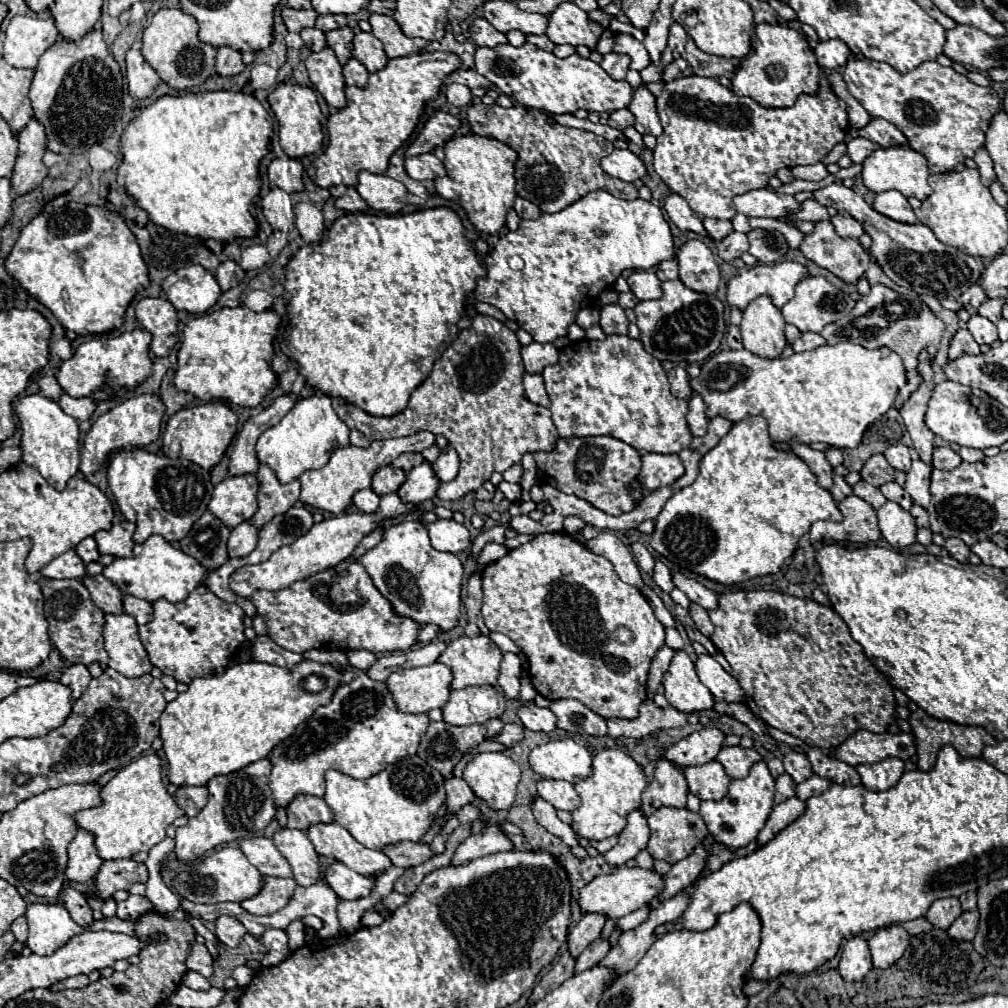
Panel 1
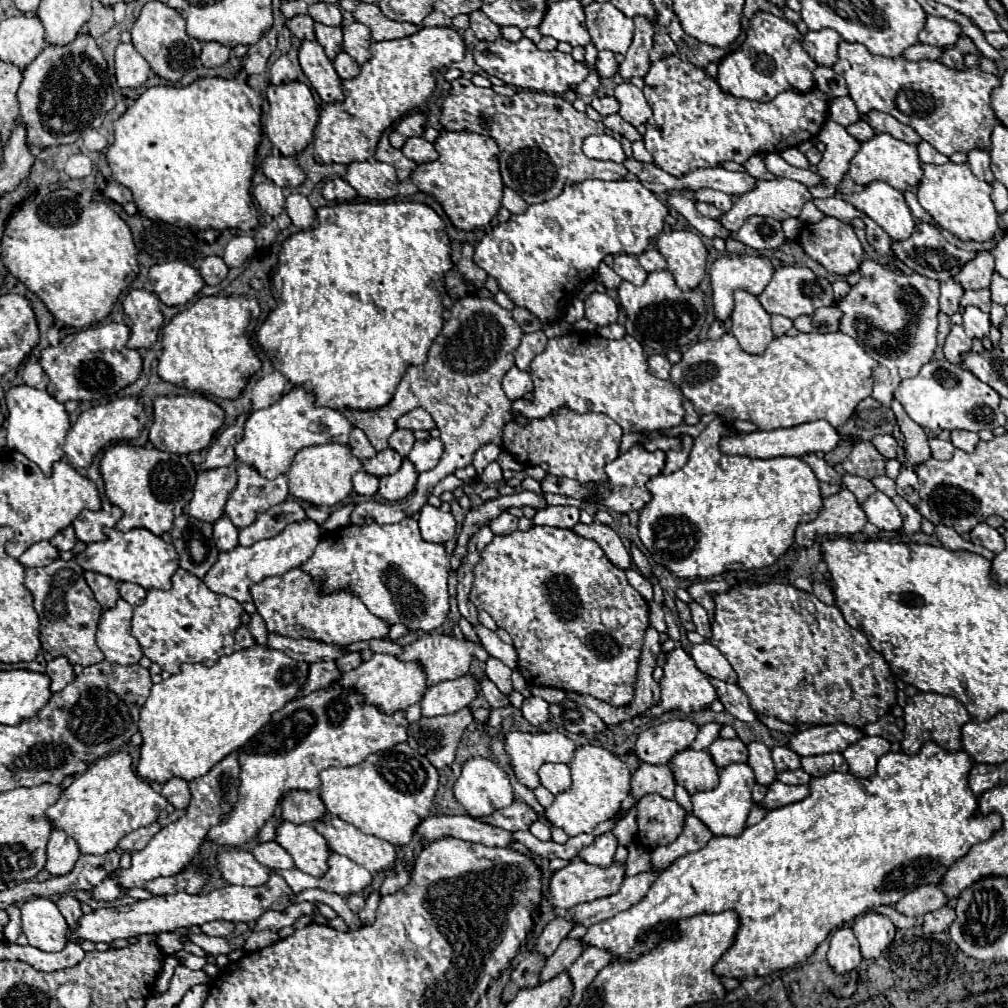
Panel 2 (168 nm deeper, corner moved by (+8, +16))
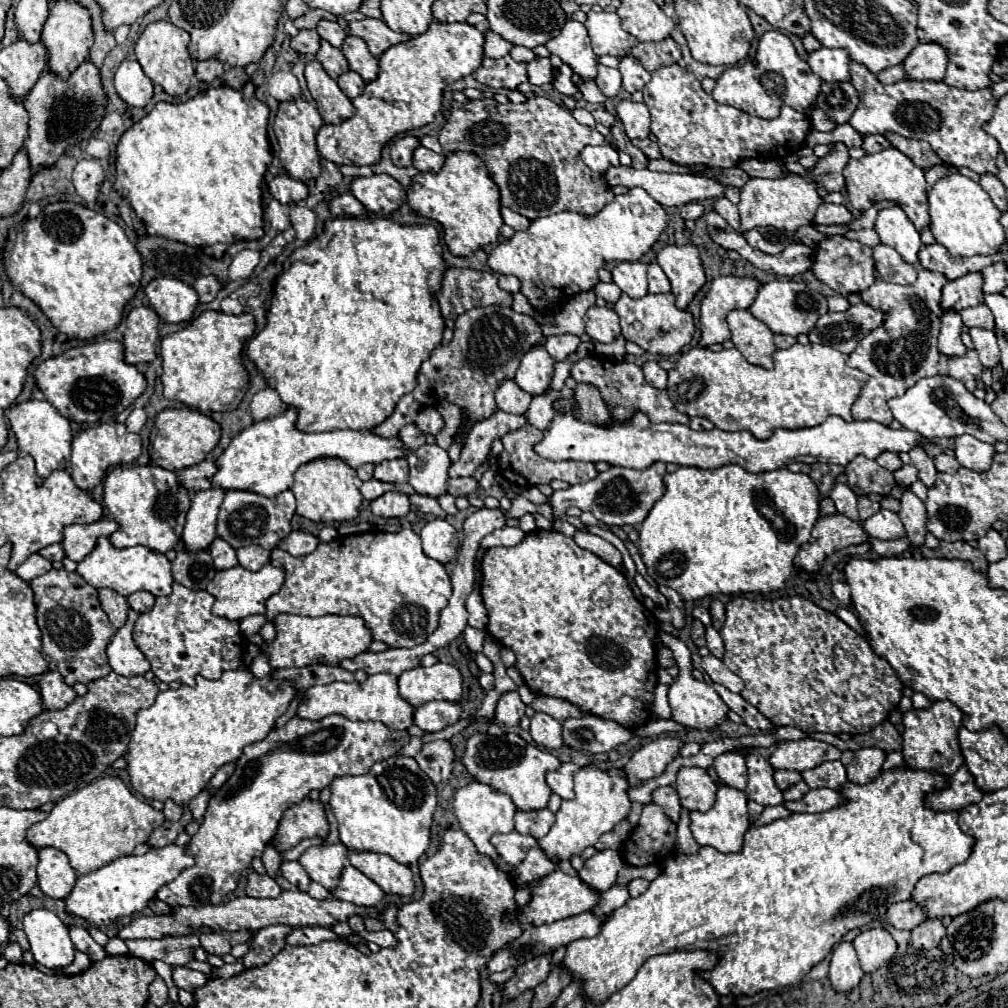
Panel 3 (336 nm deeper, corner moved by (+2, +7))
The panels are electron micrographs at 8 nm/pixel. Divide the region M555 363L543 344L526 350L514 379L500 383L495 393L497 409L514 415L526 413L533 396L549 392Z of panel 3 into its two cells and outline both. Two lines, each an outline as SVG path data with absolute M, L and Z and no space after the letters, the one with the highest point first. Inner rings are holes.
M543 344L534 345L521 357L513 381L530 395L544 395L549 392L555 363Z
M506 380L500 383L495 398L498 410L514 415L523 415L528 410L533 395L521 389L516 381Z

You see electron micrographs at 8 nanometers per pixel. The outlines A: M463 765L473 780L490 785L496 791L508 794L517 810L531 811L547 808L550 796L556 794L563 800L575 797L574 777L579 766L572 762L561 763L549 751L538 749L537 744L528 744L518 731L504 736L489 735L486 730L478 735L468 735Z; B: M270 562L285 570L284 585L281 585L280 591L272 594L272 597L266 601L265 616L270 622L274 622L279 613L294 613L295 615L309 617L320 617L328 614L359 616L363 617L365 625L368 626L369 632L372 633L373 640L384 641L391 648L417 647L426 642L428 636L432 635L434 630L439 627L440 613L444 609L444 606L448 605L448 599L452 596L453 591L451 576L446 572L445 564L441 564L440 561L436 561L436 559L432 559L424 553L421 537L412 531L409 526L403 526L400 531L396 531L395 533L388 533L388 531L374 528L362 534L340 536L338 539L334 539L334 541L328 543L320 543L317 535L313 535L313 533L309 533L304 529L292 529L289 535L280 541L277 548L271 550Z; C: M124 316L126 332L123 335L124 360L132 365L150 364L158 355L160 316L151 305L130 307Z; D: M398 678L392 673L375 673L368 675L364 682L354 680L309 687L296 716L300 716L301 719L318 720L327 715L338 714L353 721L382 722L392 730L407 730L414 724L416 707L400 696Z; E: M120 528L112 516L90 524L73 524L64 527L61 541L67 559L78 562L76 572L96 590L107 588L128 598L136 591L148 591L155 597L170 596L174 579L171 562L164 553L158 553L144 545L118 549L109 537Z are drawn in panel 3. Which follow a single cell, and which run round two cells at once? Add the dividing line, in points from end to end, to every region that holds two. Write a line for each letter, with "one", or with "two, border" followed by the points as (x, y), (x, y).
A: two, border (562, 764), (552, 769), (545, 776), (545, 783), (553, 793)
B: two, border (319, 542), (311, 552), (297, 557), (285, 550), (276, 548)
C: one
D: one
E: two, border (108, 537), (101, 535), (95, 542), (95, 547), (78, 562)

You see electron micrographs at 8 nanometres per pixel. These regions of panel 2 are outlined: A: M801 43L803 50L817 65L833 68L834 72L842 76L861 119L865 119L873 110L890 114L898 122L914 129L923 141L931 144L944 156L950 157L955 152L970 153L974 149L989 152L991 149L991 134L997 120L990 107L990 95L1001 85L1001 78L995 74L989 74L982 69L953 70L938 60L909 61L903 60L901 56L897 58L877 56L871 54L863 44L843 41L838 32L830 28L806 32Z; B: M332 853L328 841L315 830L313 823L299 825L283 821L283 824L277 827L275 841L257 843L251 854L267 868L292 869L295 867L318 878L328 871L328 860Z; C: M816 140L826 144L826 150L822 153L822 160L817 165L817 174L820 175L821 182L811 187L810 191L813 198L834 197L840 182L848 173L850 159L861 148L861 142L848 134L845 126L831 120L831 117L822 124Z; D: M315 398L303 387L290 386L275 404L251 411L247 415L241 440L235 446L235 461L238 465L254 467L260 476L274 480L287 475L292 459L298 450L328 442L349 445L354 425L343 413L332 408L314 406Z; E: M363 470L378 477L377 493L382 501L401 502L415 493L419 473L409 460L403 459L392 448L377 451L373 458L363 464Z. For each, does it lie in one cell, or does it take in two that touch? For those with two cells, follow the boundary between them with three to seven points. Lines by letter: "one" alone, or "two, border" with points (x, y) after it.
A: two, border (842, 40), (837, 47), (837, 59), (833, 67)
B: two, border (275, 840), (291, 857), (295, 866)
C: one
D: one
E: two, border (403, 459), (396, 471), (378, 478)

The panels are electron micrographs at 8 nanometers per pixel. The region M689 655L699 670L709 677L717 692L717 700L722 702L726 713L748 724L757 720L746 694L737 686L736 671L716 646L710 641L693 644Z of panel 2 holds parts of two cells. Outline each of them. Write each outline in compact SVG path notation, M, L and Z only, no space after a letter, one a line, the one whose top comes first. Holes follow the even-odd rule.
M704 641L701 644L693 644L689 653L694 659L696 666L707 674L708 677L717 678L729 683L737 683L736 671L732 668L730 662L722 656L720 650L713 646L710 641Z
M709 677L709 680L717 692L717 700L722 702L726 713L729 712L734 719L748 724L757 720L756 712L752 710L746 694L737 683L724 682L712 677Z

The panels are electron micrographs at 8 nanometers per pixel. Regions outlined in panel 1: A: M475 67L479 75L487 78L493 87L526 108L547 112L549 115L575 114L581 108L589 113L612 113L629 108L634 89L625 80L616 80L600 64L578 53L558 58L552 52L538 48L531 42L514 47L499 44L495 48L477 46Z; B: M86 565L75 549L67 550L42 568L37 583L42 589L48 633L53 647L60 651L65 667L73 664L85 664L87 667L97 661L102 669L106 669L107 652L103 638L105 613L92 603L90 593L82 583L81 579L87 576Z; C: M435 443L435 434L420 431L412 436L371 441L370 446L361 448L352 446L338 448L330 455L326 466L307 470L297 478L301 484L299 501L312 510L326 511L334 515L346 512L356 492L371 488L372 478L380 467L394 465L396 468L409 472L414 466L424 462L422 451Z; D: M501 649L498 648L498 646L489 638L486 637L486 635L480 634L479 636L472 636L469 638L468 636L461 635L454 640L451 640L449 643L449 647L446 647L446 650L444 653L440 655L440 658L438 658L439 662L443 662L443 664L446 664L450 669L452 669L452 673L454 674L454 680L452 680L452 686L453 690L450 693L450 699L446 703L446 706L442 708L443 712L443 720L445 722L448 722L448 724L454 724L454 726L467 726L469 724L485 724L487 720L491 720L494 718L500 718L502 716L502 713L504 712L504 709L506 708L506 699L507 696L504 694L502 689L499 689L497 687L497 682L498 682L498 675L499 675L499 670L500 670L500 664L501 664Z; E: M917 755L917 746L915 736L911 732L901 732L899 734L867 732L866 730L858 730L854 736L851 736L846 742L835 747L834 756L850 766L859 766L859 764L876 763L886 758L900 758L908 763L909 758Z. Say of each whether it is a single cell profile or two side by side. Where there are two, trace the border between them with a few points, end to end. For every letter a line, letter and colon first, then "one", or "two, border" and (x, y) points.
A: one
B: two, border (39, 576), (60, 578), (80, 579)
C: two, border (420, 453), (404, 452), (393, 464)
D: two, border (495, 686), (488, 684), (468, 685), (453, 689)
E: one

